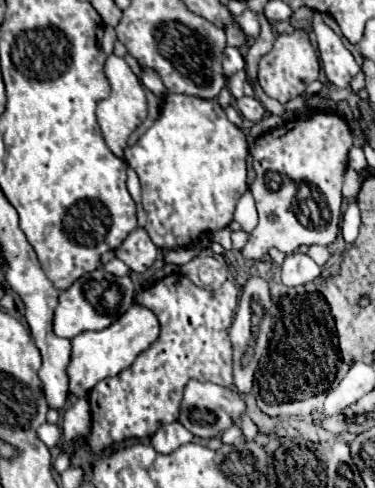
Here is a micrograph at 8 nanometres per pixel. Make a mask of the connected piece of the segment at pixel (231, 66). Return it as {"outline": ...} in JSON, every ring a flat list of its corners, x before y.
{"outline":[[227,47,225,49,225,59,223,59,223,71,227,75,227,79,231,75,235,75,237,71,241,71,245,67,245,61,243,61,243,55,239,53,237,47]]}

